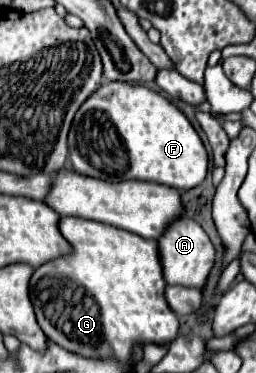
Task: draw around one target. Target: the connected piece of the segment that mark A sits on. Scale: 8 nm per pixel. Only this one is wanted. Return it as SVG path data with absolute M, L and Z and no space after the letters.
M184 215L158 239L158 243L160 243L160 257L162 257L166 283L182 285L182 287L196 287L202 291L208 283L208 275L216 261L216 247L212 245L206 231L196 221Z

